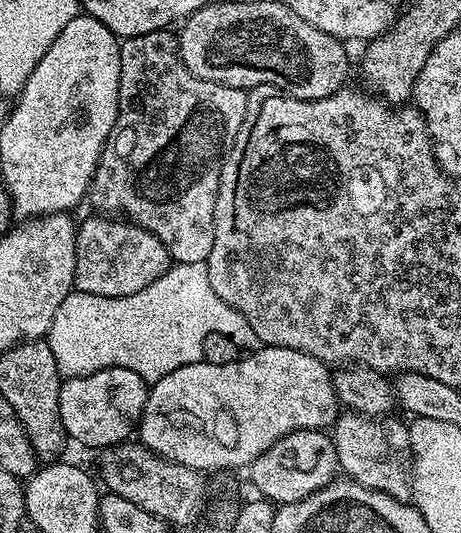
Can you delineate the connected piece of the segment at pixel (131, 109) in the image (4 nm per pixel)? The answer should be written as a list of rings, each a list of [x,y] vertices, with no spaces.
[[[162,29],[143,33],[142,35],[130,35],[120,40],[121,53],[121,76],[117,79],[117,116],[113,126],[113,134],[109,136],[107,145],[100,148],[101,159],[97,163],[97,168],[93,174],[91,184],[91,199],[98,212],[101,213],[120,213],[127,217],[128,222],[137,224],[138,227],[152,231],[159,241],[167,249],[170,260],[173,263],[205,263],[211,253],[211,245],[215,237],[215,201],[217,200],[217,190],[221,180],[221,166],[225,163],[225,157],[233,139],[239,133],[239,129],[245,124],[245,120],[251,111],[251,99],[248,99],[246,92],[240,87],[228,87],[215,81],[207,81],[195,77],[187,65],[183,65],[181,60],[181,45],[176,34],[172,35],[172,30]]]

